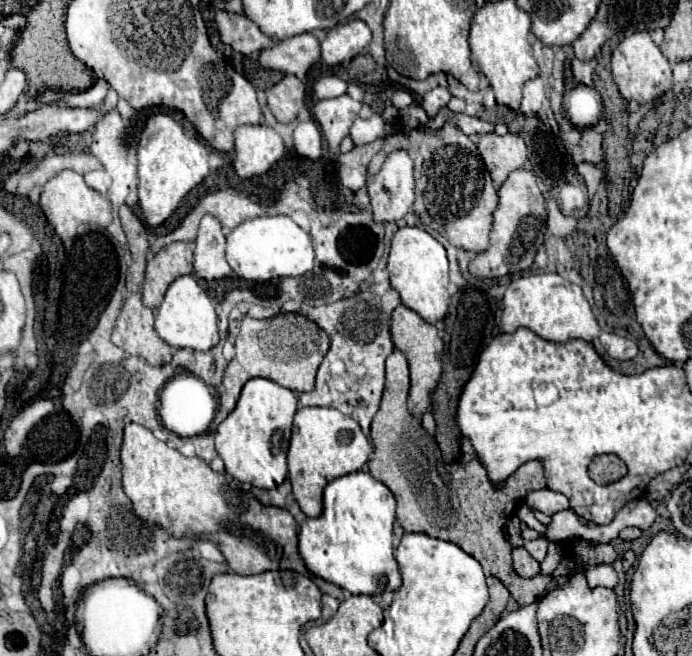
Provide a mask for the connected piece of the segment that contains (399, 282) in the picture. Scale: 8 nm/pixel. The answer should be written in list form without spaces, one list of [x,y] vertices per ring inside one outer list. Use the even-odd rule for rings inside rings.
[[[400,227],[392,237],[388,273],[390,273],[390,285],[400,293],[400,299],[406,307],[416,311],[428,323],[444,319],[450,301],[448,259],[446,259],[446,249],[430,233],[418,227]]]

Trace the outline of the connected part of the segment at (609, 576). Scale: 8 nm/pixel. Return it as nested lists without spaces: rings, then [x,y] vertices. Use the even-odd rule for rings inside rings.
[[[606,563],[596,565],[596,569],[588,569],[586,577],[588,577],[590,587],[610,587],[612,589],[618,585],[618,573],[614,571],[612,565],[606,565]]]

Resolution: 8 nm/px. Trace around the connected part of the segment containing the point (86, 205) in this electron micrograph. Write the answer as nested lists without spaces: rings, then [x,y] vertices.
[[[70,169],[60,171],[56,177],[52,177],[44,185],[44,191],[40,197],[40,207],[42,207],[48,223],[56,229],[60,239],[72,239],[76,235],[76,227],[80,223],[96,223],[102,227],[108,227],[112,223],[112,205],[110,205],[108,197],[90,189],[84,183],[82,175],[78,175]]]

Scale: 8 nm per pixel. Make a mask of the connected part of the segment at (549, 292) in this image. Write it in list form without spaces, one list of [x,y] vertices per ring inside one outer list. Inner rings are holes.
[[[558,273],[528,275],[528,277],[514,279],[508,285],[502,301],[504,301],[504,311],[502,311],[504,333],[514,333],[518,327],[526,327],[550,343],[568,343],[570,339],[582,339],[582,341],[594,343],[598,339],[602,349],[612,359],[618,359],[618,361],[634,359],[638,353],[638,345],[634,341],[602,331],[582,289],[562,279]]]

